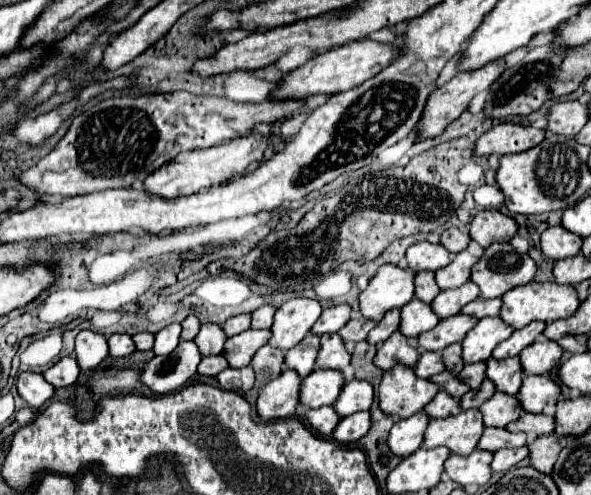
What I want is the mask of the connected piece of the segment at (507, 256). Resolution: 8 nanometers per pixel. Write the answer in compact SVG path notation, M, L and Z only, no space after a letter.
M496 242L484 250L470 270L470 282L480 288L480 298L500 298L504 290L528 284L536 264L528 254L516 252L510 242Z

